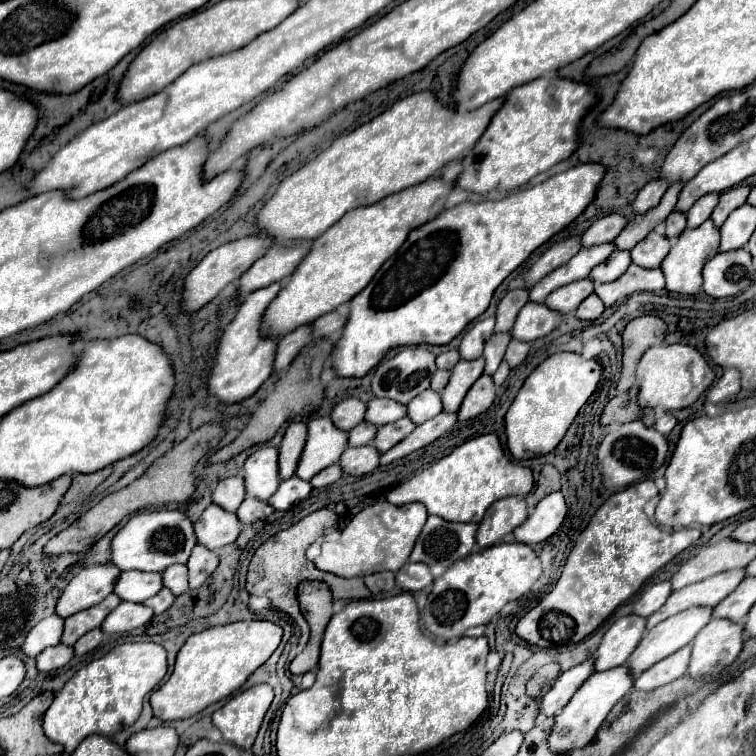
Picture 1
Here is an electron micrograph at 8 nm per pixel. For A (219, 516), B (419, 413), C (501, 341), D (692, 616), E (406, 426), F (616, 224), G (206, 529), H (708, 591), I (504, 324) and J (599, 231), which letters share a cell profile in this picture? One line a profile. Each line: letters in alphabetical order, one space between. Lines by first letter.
A G
B
C
D
E
F J
H
I

